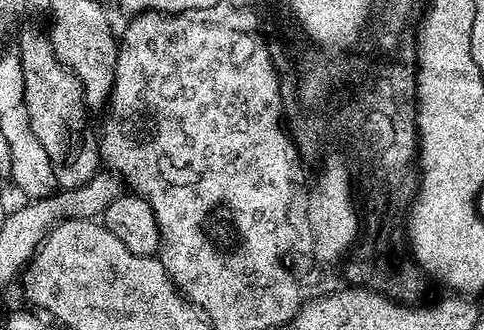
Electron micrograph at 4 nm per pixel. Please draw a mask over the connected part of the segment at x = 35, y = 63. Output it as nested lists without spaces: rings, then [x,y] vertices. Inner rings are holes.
[[[38,30],[24,31],[18,38],[16,53],[24,72],[24,99],[28,108],[29,123],[32,124],[32,130],[40,140],[41,147],[48,152],[57,185],[63,190],[80,188],[100,173],[98,143],[92,134],[90,138],[89,132],[86,131],[88,107],[86,99],[82,97],[82,81],[62,62],[56,60],[56,52],[52,48],[49,37],[43,31],[42,34]]]

